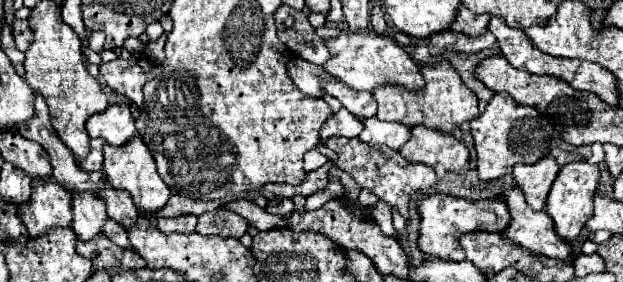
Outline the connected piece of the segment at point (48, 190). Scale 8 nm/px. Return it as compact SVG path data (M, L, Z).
M52 177L46 181L32 181L32 197L26 205L20 207L20 219L26 225L30 237L42 235L52 227L70 227L72 225L72 193L62 189Z

